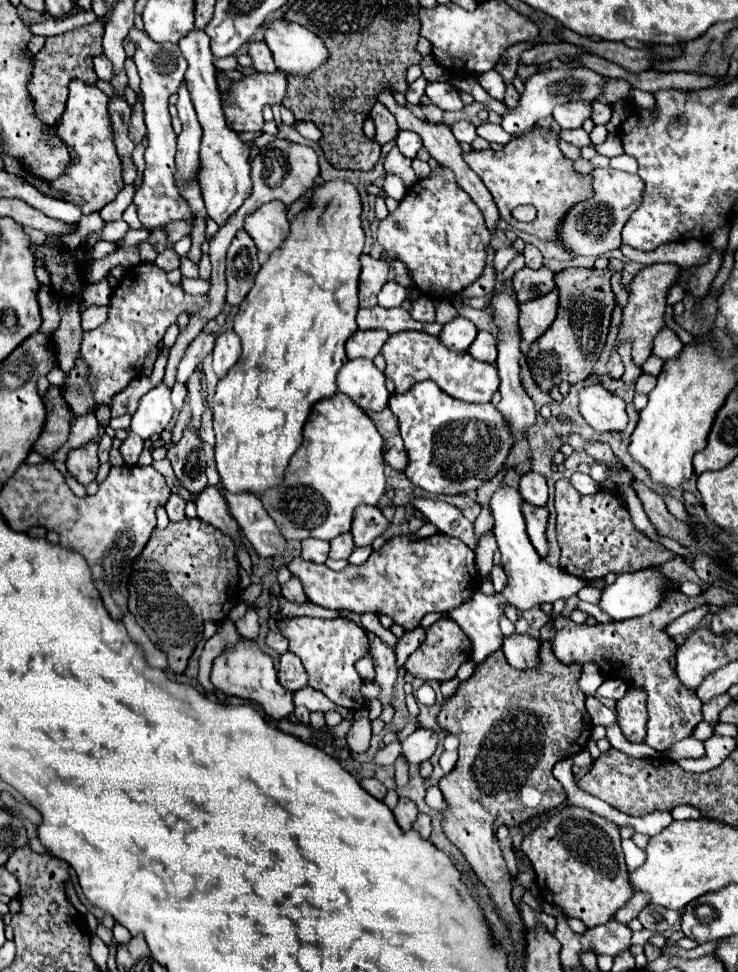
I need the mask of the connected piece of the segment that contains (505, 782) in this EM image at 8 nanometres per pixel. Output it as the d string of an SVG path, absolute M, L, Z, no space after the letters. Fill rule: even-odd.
M495 650L485 662L481 662L475 668L475 674L461 682L459 690L445 700L439 724L447 732L455 732L461 740L459 744L459 760L455 768L441 778L439 788L447 800L445 810L445 834L447 838L465 854L467 862L473 866L479 880L487 886L493 902L499 906L499 914L509 922L513 942L517 944L517 950L525 950L525 924L521 920L519 910L511 902L511 876L507 872L505 860L501 856L495 832L499 824L507 826L519 826L521 822L529 820L529 816L535 816L539 812L559 808L567 794L563 794L563 786L553 778L551 768L555 762L573 756L575 752L581 752L589 738L591 738L591 718L585 710L585 694L579 688L581 678L581 666L579 664L563 664L555 660L553 650L547 650L547 662L545 662L545 674L525 674L521 670L515 670L507 664L507 658L503 656L503 650ZM529 786L541 792L541 802L537 808L529 808L521 800L521 788Z

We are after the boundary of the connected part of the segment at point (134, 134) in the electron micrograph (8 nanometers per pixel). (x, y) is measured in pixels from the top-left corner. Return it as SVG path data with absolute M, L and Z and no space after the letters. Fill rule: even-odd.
M137 96L137 102L133 104L131 108L131 124L129 124L129 136L135 144L139 144L145 136L145 122L143 122L143 102L141 98Z

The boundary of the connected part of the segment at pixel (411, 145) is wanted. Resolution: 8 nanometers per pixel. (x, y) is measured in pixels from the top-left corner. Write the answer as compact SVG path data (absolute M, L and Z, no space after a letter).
M399 130L397 138L395 138L395 144L399 146L401 154L407 156L407 158L415 158L417 152L421 150L421 146L423 146L421 136L415 134L415 132L407 132L407 130Z

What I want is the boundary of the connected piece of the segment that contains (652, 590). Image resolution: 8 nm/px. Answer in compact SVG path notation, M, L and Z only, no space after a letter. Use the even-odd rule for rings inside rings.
M655 566L651 568L643 568L639 572L629 572L629 574L623 574L623 576L617 576L617 580L607 586L603 590L603 598L599 602L599 606L615 620L627 620L627 618L635 618L635 616L641 616L641 614L649 614L651 610L655 610L663 598L671 592L679 588L677 582L671 582L661 570L657 570Z

